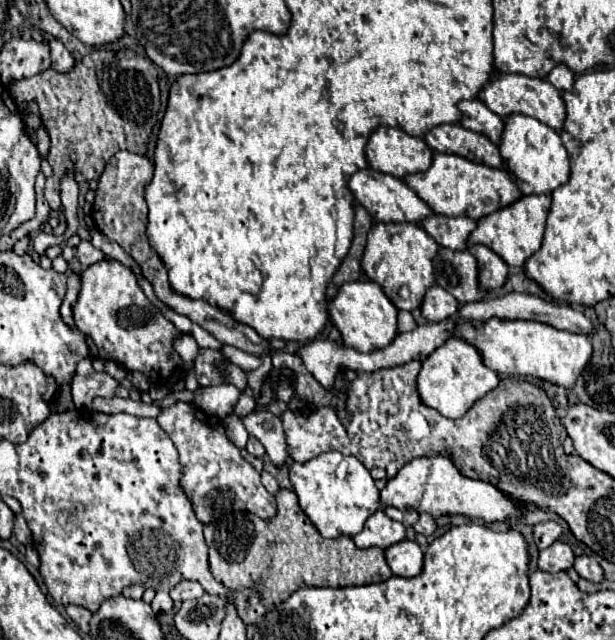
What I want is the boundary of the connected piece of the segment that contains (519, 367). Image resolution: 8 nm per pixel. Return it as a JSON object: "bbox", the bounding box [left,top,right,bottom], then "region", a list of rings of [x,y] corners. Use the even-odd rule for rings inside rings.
{"bbox":[455,318,593,388],"region":[[[491,318],[483,326],[459,324],[455,328],[455,336],[475,344],[483,356],[485,366],[495,370],[499,376],[517,376],[517,374],[533,376],[563,388],[573,388],[577,378],[593,358],[593,346],[587,334],[565,332],[549,324],[531,320]]]}

